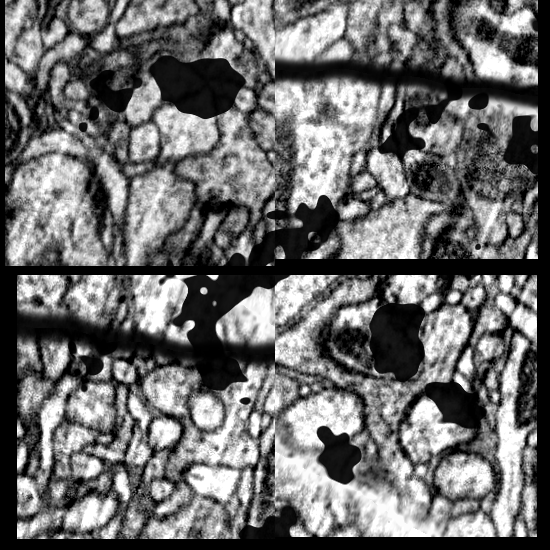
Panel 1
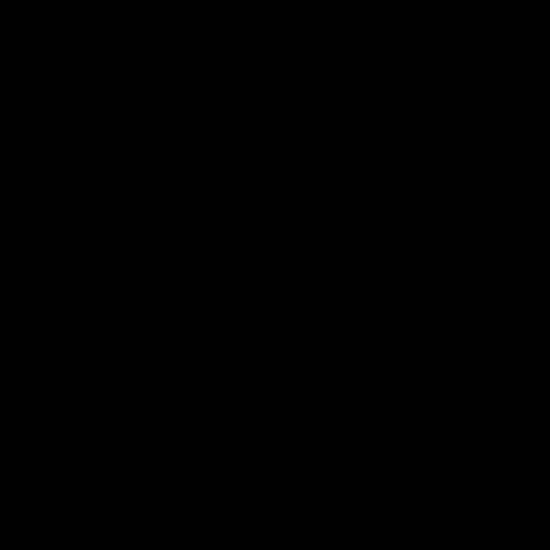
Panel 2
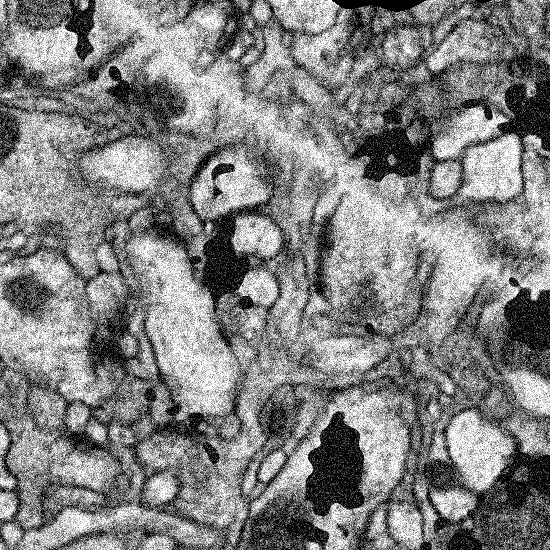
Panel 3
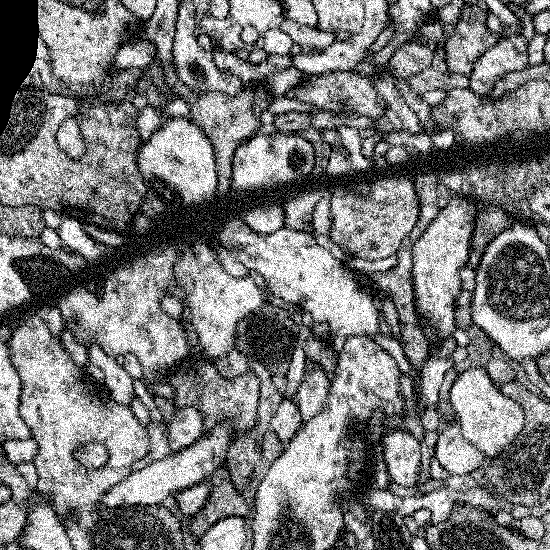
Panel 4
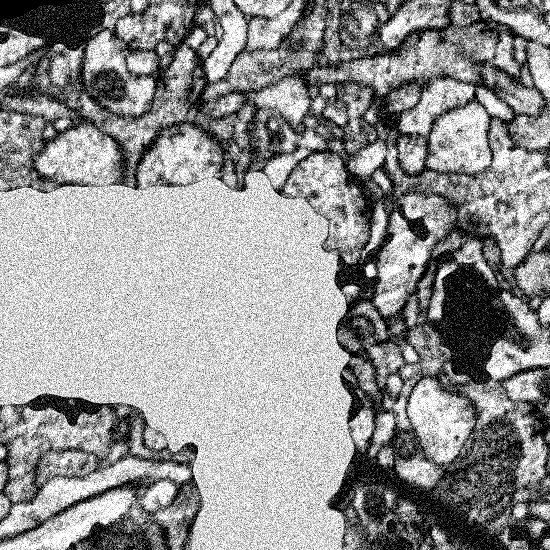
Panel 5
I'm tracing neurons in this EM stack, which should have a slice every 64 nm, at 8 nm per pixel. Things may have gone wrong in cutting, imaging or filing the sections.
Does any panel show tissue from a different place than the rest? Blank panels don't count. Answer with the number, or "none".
none

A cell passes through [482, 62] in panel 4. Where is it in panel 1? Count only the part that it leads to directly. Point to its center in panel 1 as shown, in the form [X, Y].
[159, 2]

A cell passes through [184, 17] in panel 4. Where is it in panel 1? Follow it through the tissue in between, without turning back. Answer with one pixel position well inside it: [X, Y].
[362, 338]

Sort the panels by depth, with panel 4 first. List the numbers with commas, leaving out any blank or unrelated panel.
4, 5, 3, 1

